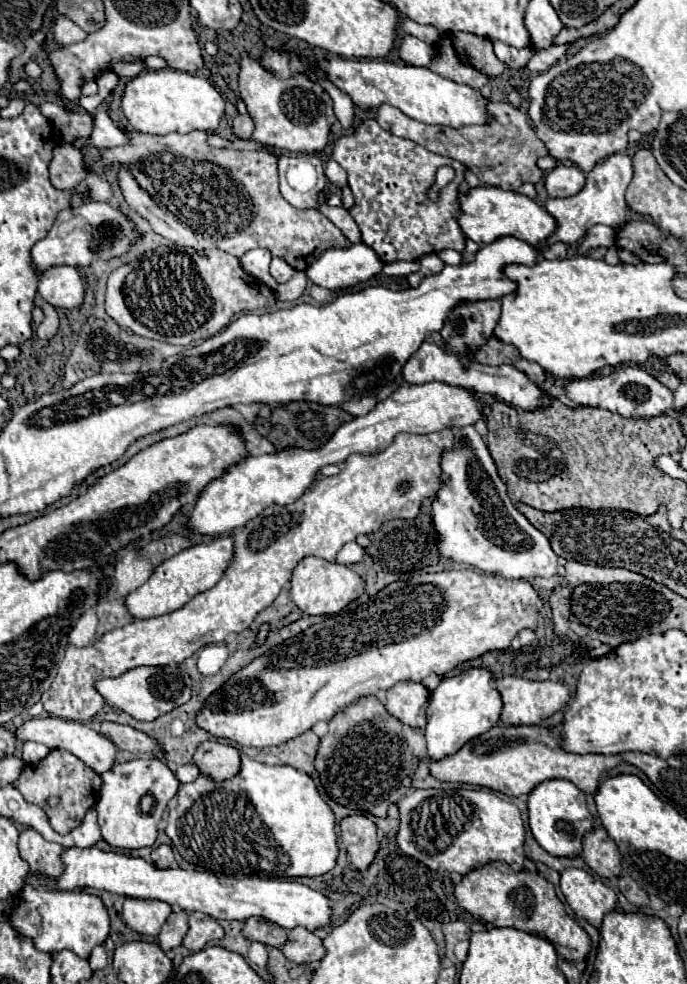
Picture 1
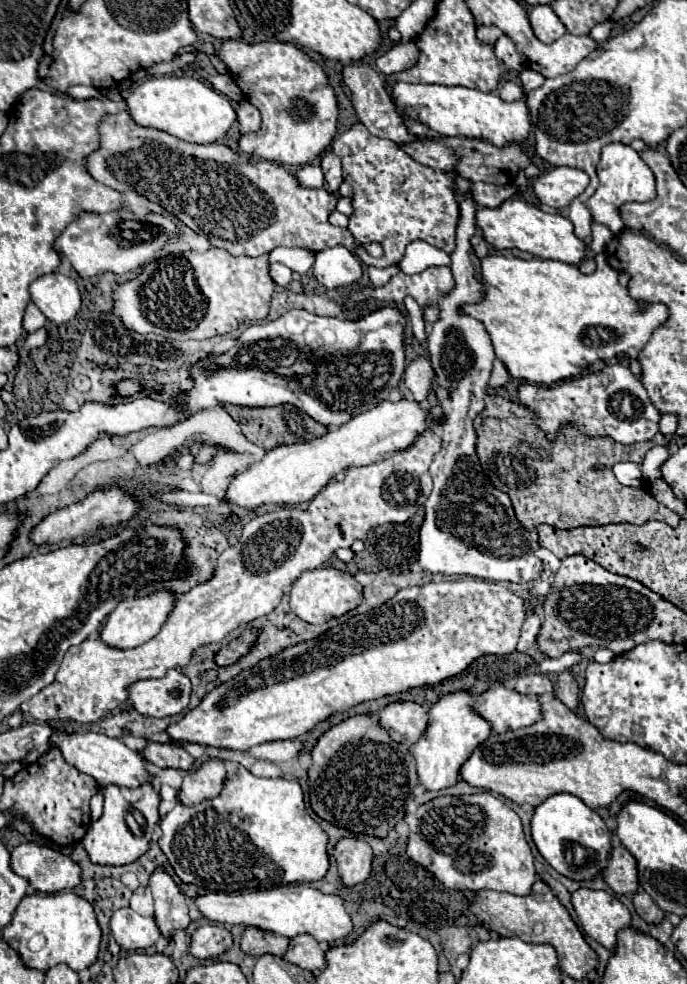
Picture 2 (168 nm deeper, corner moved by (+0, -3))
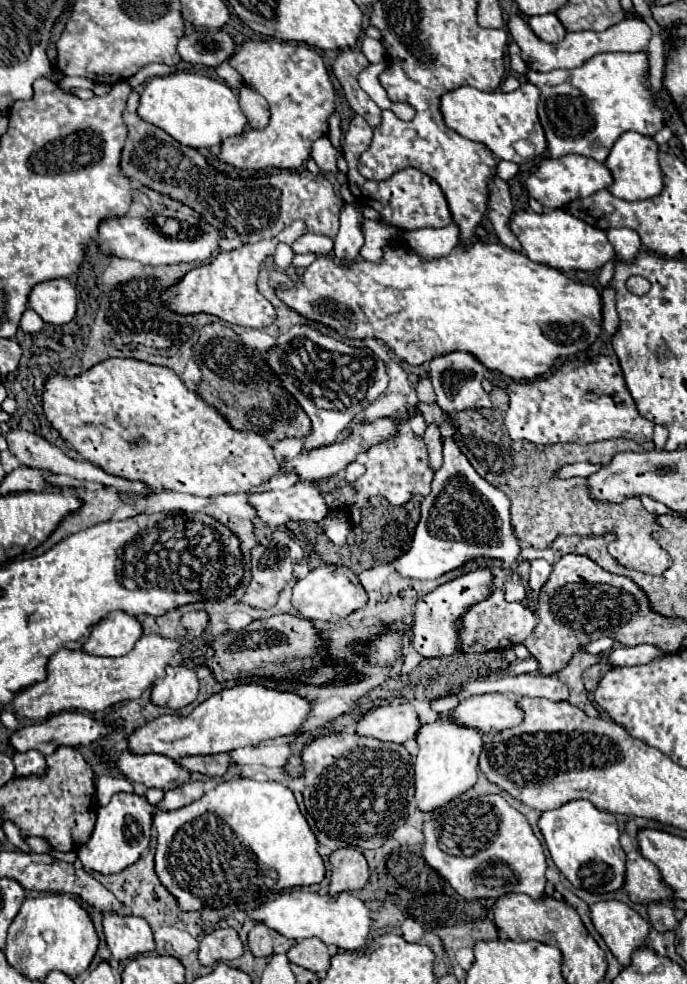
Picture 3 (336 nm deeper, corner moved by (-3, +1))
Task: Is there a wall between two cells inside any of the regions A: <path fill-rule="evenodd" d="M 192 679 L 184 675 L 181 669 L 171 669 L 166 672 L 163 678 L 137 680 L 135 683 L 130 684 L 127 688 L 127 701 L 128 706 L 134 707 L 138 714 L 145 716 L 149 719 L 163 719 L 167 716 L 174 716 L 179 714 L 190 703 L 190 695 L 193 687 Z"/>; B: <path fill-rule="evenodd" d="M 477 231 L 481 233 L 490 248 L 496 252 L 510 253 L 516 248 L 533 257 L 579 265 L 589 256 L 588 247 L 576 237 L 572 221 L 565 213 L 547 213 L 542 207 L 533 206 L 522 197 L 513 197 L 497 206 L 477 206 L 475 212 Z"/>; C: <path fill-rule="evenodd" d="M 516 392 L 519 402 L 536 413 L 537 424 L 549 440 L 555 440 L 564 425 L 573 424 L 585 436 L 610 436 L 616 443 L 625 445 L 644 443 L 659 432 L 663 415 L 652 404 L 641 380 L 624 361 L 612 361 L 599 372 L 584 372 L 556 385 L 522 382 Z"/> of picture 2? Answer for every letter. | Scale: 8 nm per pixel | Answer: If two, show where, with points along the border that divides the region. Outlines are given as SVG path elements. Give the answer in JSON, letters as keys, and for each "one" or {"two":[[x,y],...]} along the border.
{"A":"one","B":"one","C":"one"}

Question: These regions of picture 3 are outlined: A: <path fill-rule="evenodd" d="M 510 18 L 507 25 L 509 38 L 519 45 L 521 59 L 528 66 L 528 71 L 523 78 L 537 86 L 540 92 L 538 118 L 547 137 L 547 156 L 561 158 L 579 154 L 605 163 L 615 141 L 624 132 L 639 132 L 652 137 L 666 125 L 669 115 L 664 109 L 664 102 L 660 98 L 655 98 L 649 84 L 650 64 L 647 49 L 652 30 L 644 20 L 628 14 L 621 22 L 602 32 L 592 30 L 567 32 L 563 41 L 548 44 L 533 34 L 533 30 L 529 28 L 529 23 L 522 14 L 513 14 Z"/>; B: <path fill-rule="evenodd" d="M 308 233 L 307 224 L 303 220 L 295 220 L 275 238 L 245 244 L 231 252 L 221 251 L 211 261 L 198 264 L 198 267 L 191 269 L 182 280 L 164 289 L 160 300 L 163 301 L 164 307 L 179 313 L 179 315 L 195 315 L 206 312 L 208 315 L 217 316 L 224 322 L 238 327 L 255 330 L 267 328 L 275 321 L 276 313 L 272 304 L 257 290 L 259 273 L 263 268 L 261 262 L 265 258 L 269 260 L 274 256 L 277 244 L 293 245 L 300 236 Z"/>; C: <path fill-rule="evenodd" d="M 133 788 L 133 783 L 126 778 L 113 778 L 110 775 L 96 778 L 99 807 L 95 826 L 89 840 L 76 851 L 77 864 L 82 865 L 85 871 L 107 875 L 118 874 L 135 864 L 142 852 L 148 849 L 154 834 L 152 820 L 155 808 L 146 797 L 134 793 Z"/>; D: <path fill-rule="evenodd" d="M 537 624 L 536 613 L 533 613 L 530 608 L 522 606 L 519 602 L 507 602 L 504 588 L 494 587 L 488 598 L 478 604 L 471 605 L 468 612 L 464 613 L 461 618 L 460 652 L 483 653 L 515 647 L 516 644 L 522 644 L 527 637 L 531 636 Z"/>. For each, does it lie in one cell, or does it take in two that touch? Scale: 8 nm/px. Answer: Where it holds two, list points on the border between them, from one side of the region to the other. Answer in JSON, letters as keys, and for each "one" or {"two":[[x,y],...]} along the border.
{"A":{"two":[[646,53],[607,51],[596,53],[573,68],[550,71],[528,69]]},"B":"one","C":{"two":[[133,793],[116,792],[105,805],[99,806]]},"D":"one"}

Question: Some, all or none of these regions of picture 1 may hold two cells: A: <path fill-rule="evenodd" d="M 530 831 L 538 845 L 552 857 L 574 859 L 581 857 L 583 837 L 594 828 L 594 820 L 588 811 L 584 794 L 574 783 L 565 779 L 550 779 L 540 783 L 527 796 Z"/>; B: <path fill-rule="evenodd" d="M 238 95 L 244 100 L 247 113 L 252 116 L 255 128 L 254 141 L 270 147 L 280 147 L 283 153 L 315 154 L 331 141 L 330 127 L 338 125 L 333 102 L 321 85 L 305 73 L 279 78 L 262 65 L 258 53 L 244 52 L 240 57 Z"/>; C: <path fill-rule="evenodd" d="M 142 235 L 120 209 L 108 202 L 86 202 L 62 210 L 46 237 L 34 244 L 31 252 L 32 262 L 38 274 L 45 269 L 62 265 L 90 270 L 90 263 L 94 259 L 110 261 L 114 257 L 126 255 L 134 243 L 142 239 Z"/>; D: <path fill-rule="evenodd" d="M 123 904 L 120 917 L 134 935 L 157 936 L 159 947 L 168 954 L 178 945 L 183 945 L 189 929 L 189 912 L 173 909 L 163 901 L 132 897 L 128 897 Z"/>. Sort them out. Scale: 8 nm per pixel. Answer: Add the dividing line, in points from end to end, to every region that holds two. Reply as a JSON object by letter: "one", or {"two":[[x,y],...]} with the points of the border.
{"A":"one","B":"one","C":"one","D":{"two":[[174,909],[161,925],[157,935]]}}

